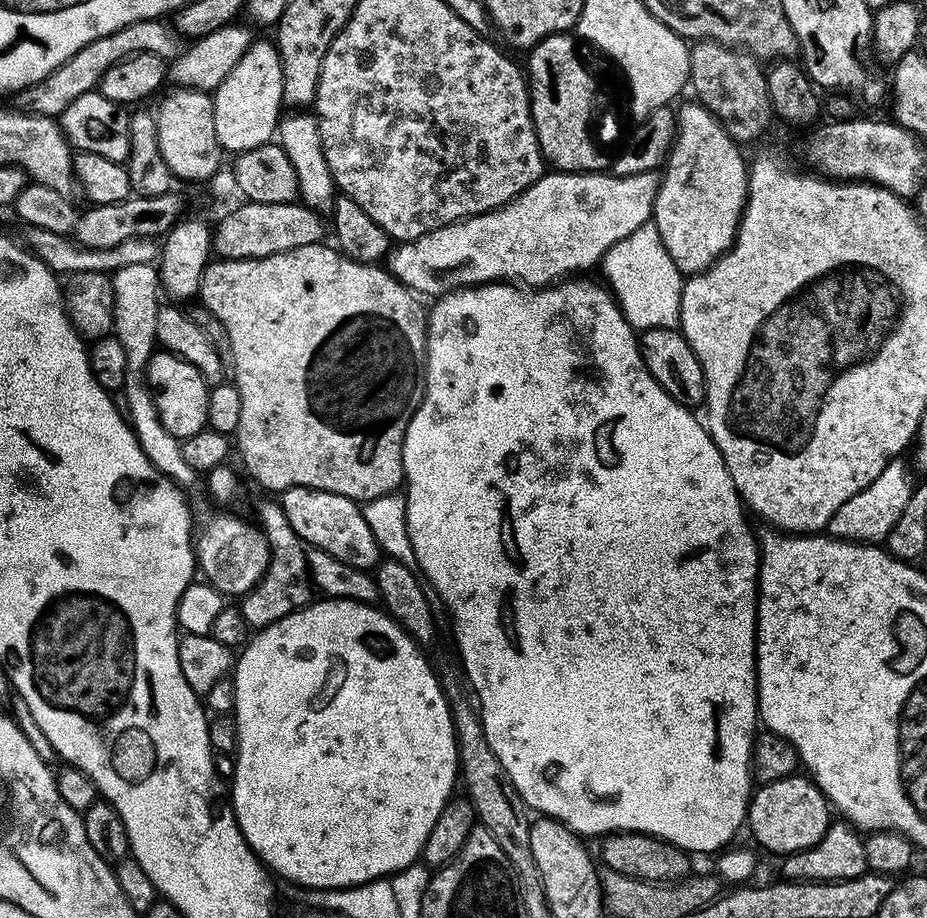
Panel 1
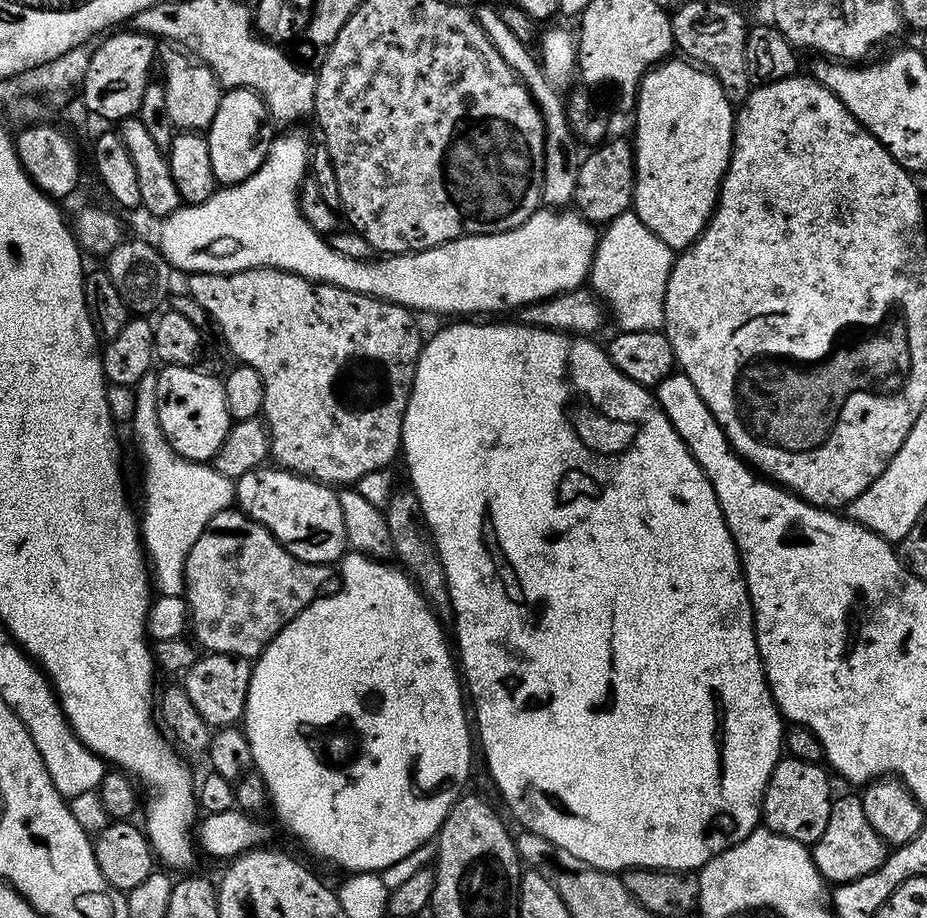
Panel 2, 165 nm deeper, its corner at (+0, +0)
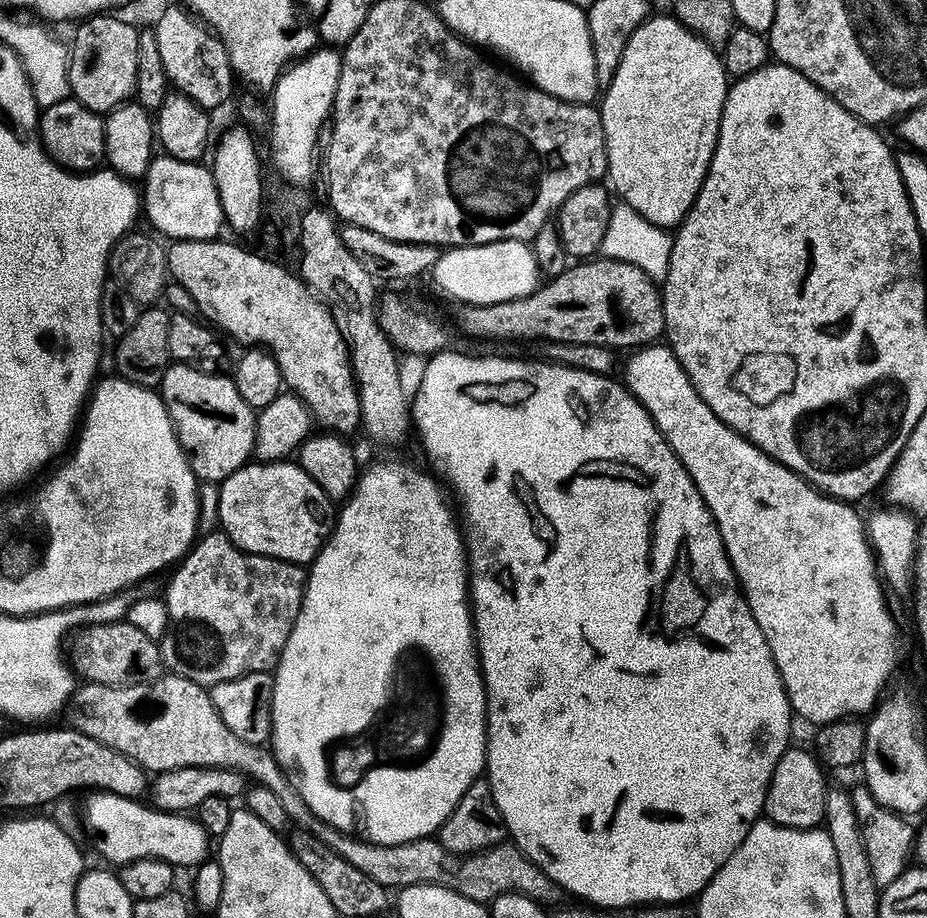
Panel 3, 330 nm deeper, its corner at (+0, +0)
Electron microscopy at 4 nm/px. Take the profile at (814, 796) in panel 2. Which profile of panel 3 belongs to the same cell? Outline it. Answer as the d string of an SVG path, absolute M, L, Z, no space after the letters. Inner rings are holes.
M789 747L772 771L768 793L764 796L763 815L782 828L820 828L824 823L830 784L824 781L821 761L809 749L808 752L804 748Z

